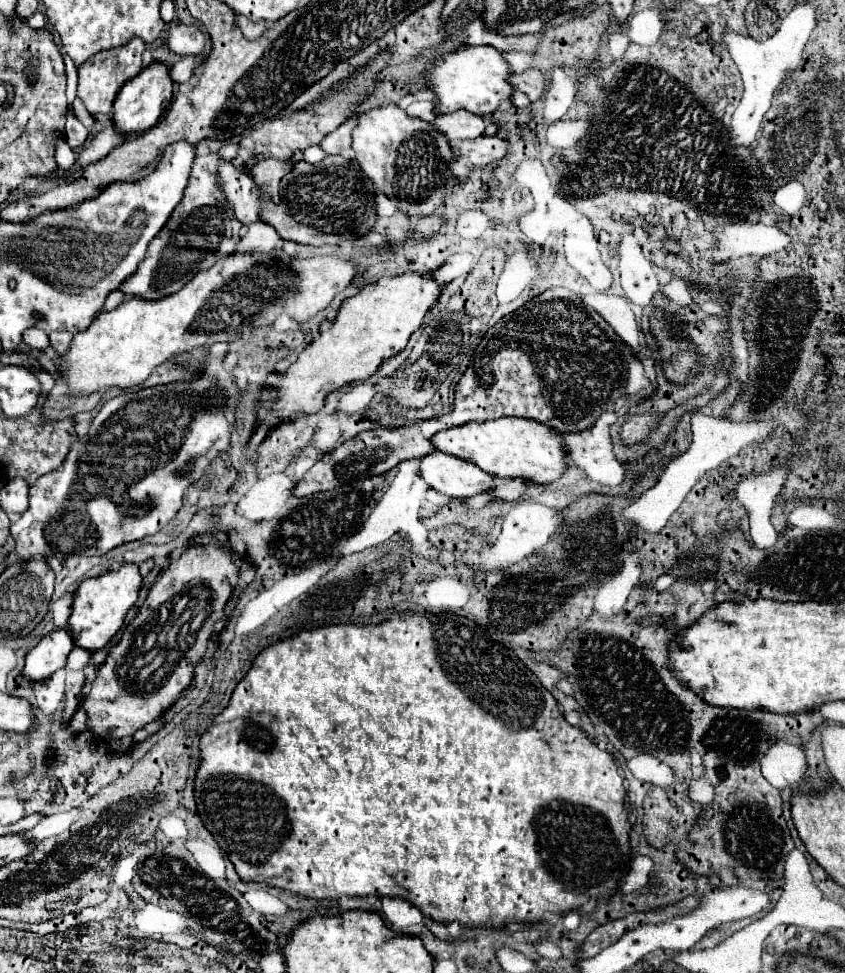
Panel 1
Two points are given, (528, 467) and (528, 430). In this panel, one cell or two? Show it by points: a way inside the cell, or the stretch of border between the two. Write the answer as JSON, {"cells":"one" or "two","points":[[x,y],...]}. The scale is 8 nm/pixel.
{"cells":"one","points":[[520,460]]}

